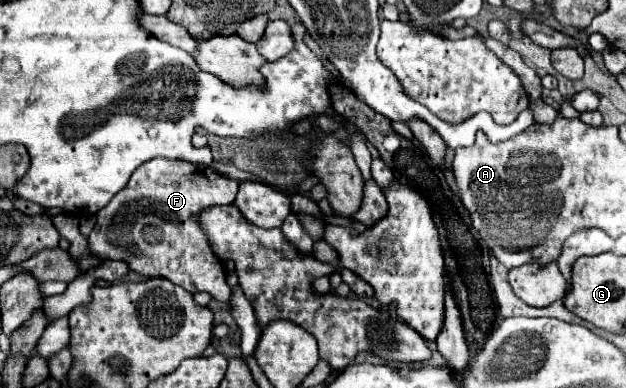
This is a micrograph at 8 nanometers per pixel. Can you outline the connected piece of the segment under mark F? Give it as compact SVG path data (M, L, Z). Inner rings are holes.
M151 159L137 167L127 187L97 213L97 223L87 239L87 253L99 259L127 261L131 271L143 277L163 277L187 291L207 291L213 299L227 303L231 289L223 263L213 255L207 237L199 231L197 215L211 205L231 205L237 187L239 181L227 179L205 165Z

